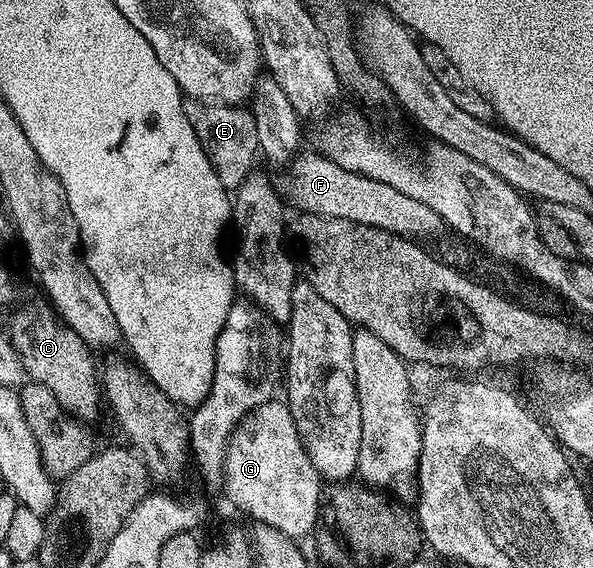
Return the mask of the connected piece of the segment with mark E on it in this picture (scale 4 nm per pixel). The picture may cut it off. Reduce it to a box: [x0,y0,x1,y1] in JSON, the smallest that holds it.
[184,99,261,191]

